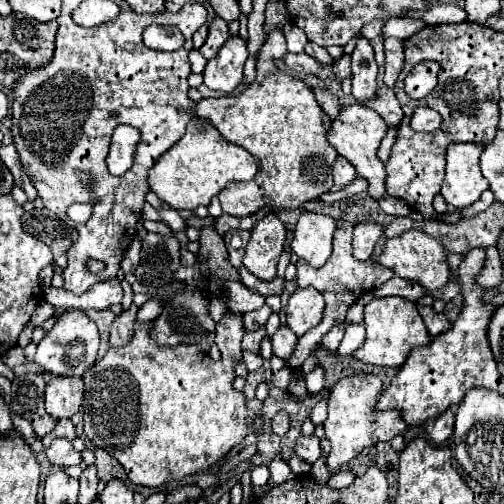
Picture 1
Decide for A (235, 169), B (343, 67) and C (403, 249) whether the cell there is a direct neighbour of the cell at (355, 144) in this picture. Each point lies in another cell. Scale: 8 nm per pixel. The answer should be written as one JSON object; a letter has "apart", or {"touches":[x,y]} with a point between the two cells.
{"A":"apart","B":"apart","C":"apart"}

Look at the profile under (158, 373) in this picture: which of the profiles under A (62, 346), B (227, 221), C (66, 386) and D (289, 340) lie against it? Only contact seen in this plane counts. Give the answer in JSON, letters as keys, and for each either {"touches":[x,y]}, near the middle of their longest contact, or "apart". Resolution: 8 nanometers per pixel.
{"A":{"touches":[88,368]},"B":"apart","C":{"touches":[84,390]},"D":"apart"}

